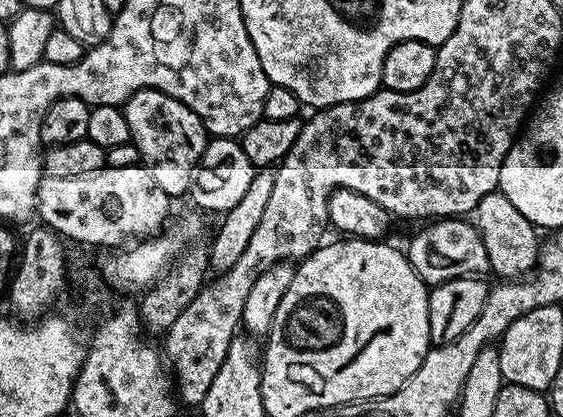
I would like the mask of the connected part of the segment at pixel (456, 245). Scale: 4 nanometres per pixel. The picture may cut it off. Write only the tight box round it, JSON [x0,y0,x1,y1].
[406,217,486,287]

